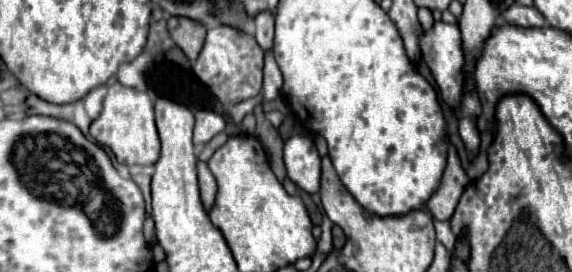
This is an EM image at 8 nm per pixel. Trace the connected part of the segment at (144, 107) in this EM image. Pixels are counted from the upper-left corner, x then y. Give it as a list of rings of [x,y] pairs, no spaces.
[[[111,82],[103,100],[103,110],[99,118],[93,120],[89,134],[97,142],[109,146],[119,164],[155,164],[159,160],[159,136],[155,130],[153,102],[147,92],[137,88],[127,88],[119,82]]]

